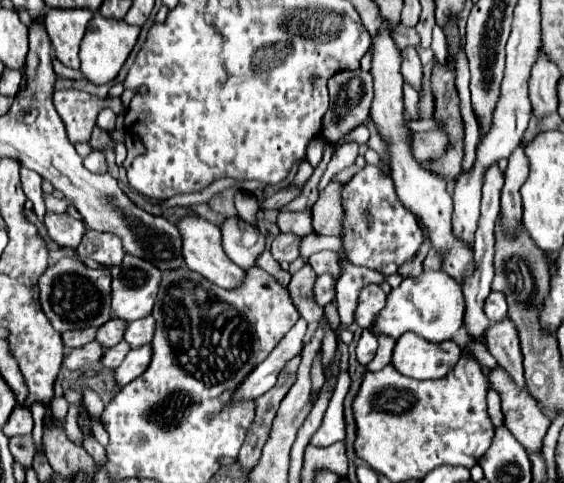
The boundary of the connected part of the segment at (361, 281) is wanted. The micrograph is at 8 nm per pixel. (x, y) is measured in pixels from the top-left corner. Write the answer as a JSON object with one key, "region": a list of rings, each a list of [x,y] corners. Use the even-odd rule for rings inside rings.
{"region":[[[346,265],[346,269],[342,269],[342,277],[336,283],[336,307],[342,325],[354,323],[354,309],[356,309],[356,299],[360,289],[368,283],[382,283],[384,279],[386,279],[384,273],[366,267]]]}

